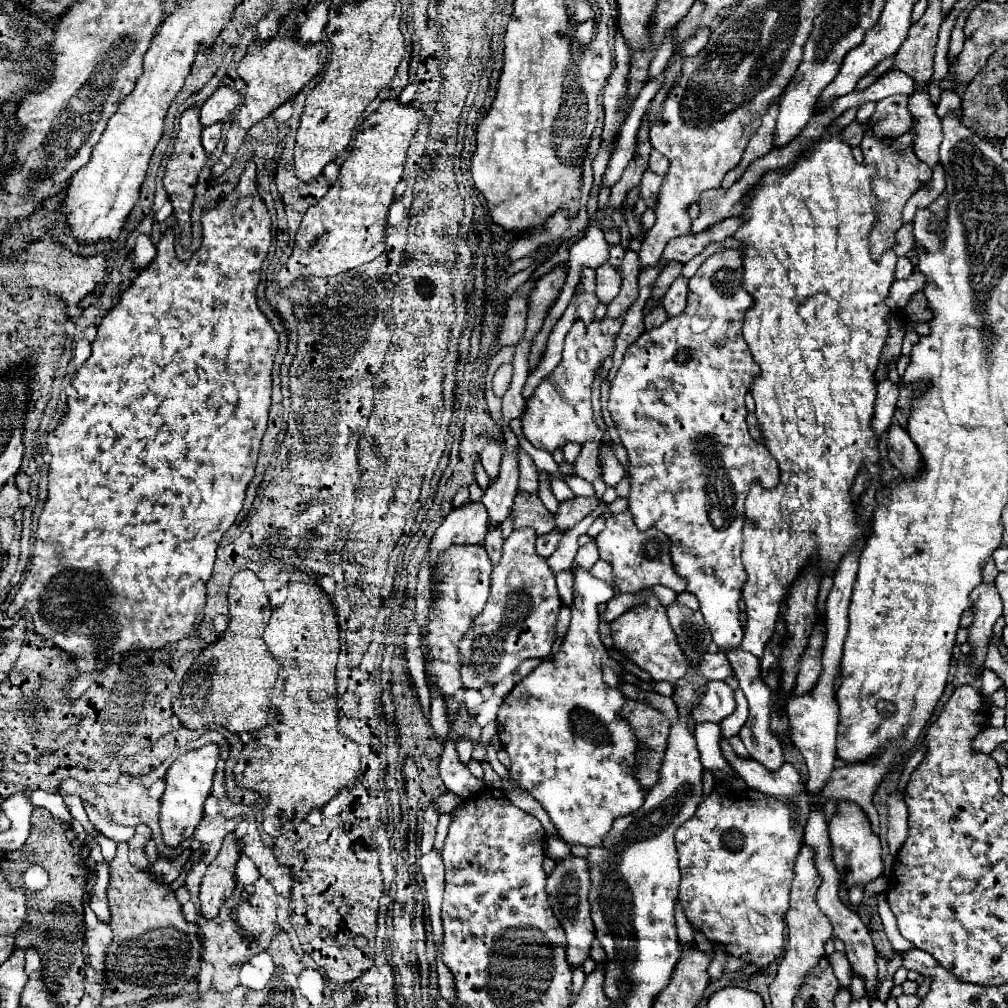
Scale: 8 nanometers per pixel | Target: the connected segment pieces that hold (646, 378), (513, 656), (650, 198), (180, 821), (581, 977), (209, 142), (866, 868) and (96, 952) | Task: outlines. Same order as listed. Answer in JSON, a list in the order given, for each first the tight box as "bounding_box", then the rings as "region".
[{"bounding_box":[608,248,780,650],"region":[[[724,248],[704,260],[688,282],[686,310],[666,320],[662,326],[644,332],[628,346],[622,366],[610,384],[608,398],[610,416],[628,452],[628,510],[640,532],[656,528],[668,536],[672,566],[688,582],[686,592],[698,598],[700,612],[720,650],[738,648],[744,638],[738,620],[738,600],[746,582],[740,560],[744,544],[742,528],[748,520],[744,514],[746,494],[754,482],[762,488],[776,488],[780,482],[778,462],[762,444],[750,438],[746,424],[748,412],[744,396],[760,368],[752,360],[748,344],[742,338],[744,312],[752,306],[752,296],[742,288],[740,258],[740,250]]]},{"bounding_box":[460,530,562,690],"region":[[[514,530],[504,540],[500,564],[492,570],[490,598],[482,614],[474,620],[472,630],[462,638],[460,652],[464,666],[460,670],[466,688],[480,690],[484,684],[496,684],[510,676],[516,666],[528,658],[548,658],[556,640],[556,618],[562,600],[556,590],[556,580],[544,558],[536,554],[534,530]]]},{"bounding_box":[640,172,662,208],"region":[[[646,172],[642,182],[640,182],[640,194],[642,198],[646,200],[648,208],[656,208],[656,202],[658,202],[658,190],[660,190],[660,184],[662,184],[662,176],[654,174],[654,172]]]},{"bounding_box":[160,744,218,848],"region":[[[206,744],[198,750],[186,752],[180,758],[174,760],[174,764],[170,766],[168,774],[166,774],[166,790],[162,796],[162,806],[160,806],[160,830],[162,830],[162,838],[164,844],[174,848],[180,846],[186,838],[190,838],[196,830],[196,826],[202,820],[202,806],[206,802],[206,798],[210,796],[210,788],[212,788],[212,778],[214,778],[214,770],[216,770],[216,762],[218,762],[218,746],[216,744]]]},{"bounding_box":[570,966,585,1005],"region":[[[580,966],[580,968],[574,969],[572,973],[572,991],[571,991],[571,997],[570,997],[570,1005],[574,1002],[575,996],[581,990],[584,984],[584,981],[585,981],[585,974],[583,971],[583,966]]]},{"bounding_box":[202,122,222,154],"region":[[[220,122],[218,124],[212,124],[212,126],[208,126],[208,128],[202,130],[202,146],[204,146],[204,150],[208,154],[216,148],[216,144],[220,140],[220,132],[222,132],[222,124]]]},{"bounding_box":[830,802,884,888],"region":[[[840,802],[830,822],[830,840],[834,850],[834,864],[838,872],[844,872],[846,888],[854,884],[866,884],[884,874],[884,862],[880,852],[880,840],[872,834],[868,816],[854,802]]]},{"bounding_box":[86,922,112,978],"region":[[[98,922],[96,928],[86,930],[86,946],[88,946],[88,960],[96,970],[98,978],[104,978],[104,956],[106,948],[112,942],[112,930],[106,922]]]}]

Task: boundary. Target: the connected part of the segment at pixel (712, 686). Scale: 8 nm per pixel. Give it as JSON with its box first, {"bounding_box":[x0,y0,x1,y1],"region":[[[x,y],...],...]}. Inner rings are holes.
{"bounding_box":[694,682,736,724],"region":[[[710,682],[708,690],[702,698],[702,704],[694,710],[696,724],[702,722],[722,722],[726,716],[730,716],[736,708],[734,692],[726,682]]]}

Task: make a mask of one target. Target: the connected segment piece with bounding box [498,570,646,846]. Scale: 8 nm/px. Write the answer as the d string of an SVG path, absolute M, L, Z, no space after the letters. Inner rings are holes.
M576 570L574 572L574 602L570 606L572 610L572 620L570 620L570 628L568 628L568 634L562 642L562 648L554 654L554 662L542 662L538 668L534 668L522 682L518 682L512 692L504 698L504 704L500 706L500 712L498 712L498 736L500 736L500 742L502 742L502 748L508 752L510 756L510 776L524 788L528 790L542 806L544 810L548 812L552 824L558 828L560 836L564 840L568 840L570 844L584 844L584 846L600 846L602 844L602 838L604 834L612 828L612 820L620 818L620 816L626 816L626 814L632 814L636 812L642 804L644 804L644 796L646 792L640 788L640 784L636 782L634 778L634 772L636 772L636 762L634 762L634 754L636 754L636 736L632 734L630 726L620 720L618 716L618 710L624 706L626 698L624 694L620 692L620 666L608 656L604 644L600 642L600 636L598 636L598 604L602 602L608 602L610 598L614 596L614 588L612 584L608 582L602 582L598 578L594 578L590 572L586 570Z

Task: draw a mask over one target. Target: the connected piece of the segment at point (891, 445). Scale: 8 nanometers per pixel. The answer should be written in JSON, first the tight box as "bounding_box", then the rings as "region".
{"bounding_box":[888,424,922,480],"region":[[[892,424],[888,430],[888,458],[908,480],[916,478],[922,470],[922,454],[918,454],[912,438],[898,424]]]}

